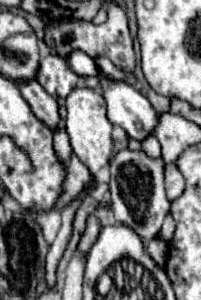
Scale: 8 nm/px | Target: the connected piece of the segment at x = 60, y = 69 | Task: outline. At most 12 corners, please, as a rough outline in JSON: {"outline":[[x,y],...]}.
{"outline":[[64,58],[40,60],[40,86],[54,98],[66,98],[78,82]]}

